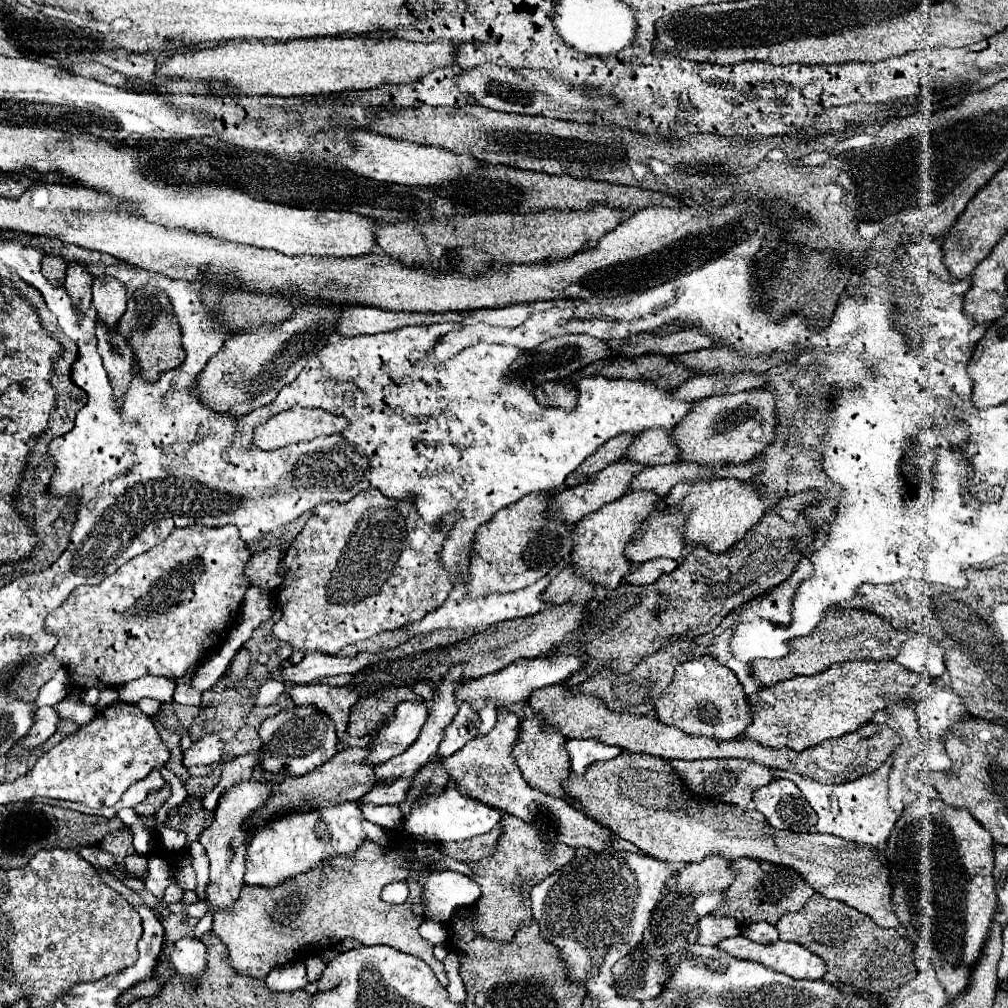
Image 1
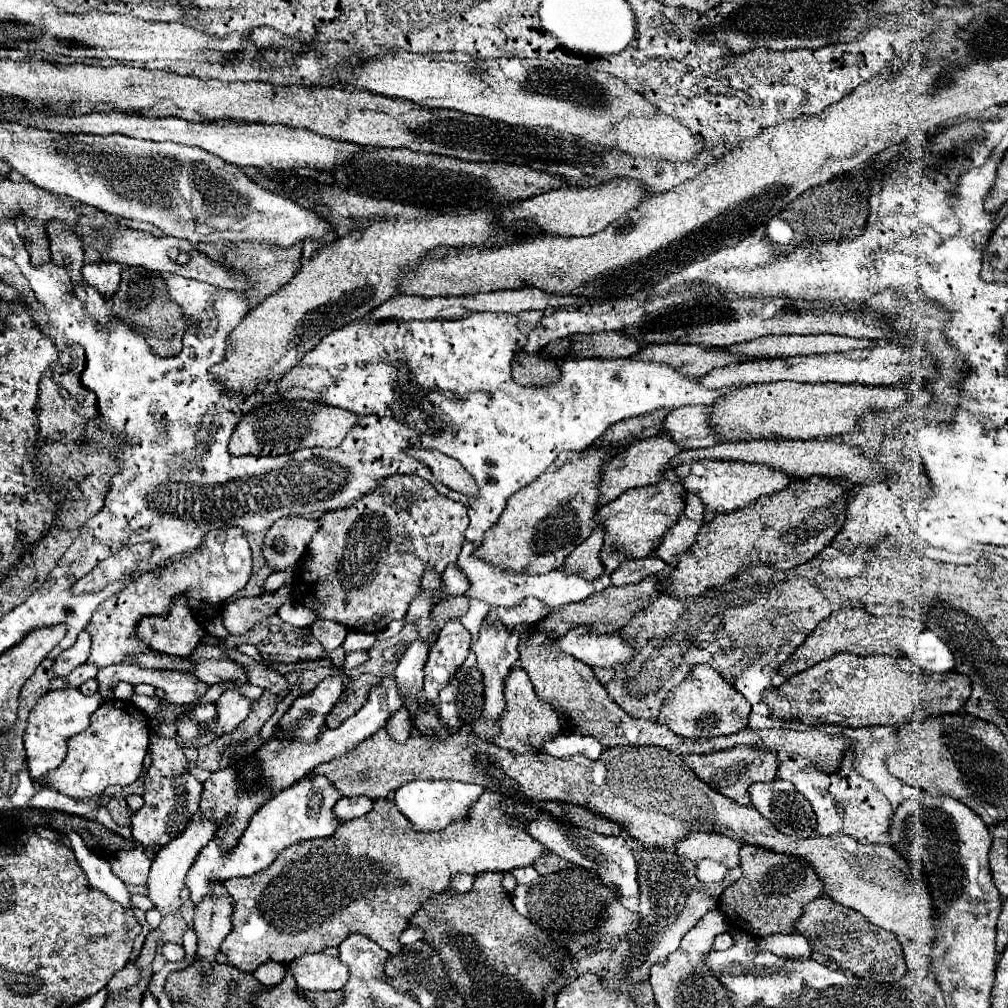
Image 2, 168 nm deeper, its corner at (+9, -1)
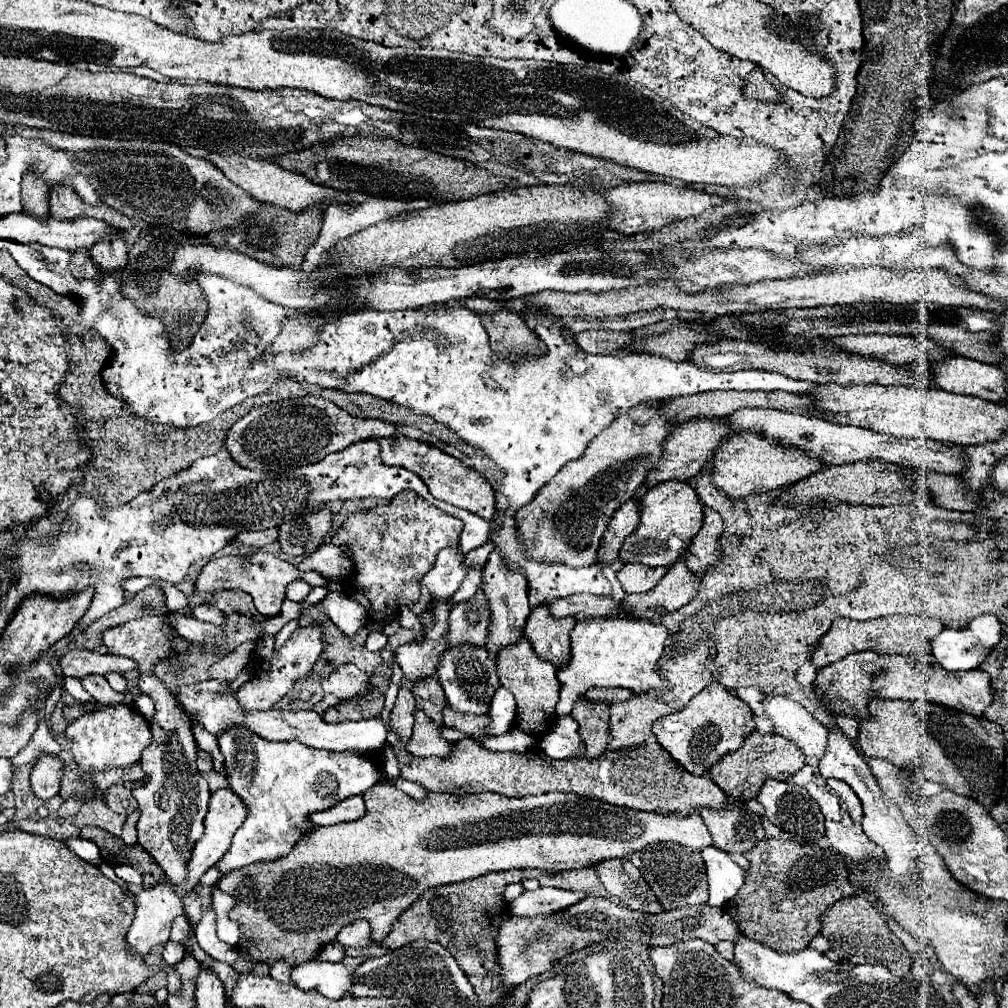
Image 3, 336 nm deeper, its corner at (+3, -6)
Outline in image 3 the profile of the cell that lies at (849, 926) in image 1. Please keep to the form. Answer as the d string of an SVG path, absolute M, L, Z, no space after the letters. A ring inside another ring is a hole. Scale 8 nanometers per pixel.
M863 895L855 897L845 897L831 905L823 915L821 915L821 935L829 939L831 951L837 953L839 959L845 959L853 965L863 965L863 963L879 963L885 965L891 973L897 977L907 977L911 969L911 957L901 943L897 935L887 931L887 921L881 917L877 907L869 903Z

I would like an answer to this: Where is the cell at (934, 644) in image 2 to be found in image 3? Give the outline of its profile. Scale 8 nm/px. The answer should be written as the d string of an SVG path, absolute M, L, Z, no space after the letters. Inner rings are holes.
M995 615L975 617L967 629L943 629L933 641L933 655L945 671L977 669L989 649L999 643L1001 627Z

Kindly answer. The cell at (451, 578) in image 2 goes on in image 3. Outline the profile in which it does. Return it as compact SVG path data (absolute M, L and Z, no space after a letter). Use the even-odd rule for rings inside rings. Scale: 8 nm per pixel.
M485 543L483 547L477 547L477 549L469 551L469 553L465 555L465 563L469 565L469 569L471 569L471 567L485 567L485 563L487 563L487 559L489 559L489 553L491 553L493 549L495 549L493 543Z

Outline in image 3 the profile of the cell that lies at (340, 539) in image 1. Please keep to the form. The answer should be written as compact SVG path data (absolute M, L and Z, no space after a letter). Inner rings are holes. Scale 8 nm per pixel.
M409 489L395 495L387 505L351 513L331 537L333 545L347 547L347 557L355 571L341 579L343 587L349 587L343 593L363 605L371 621L385 623L391 615L397 615L401 607L411 607L419 601L421 577L431 569L441 549L459 547L461 531L463 521L459 517L447 515ZM359 587L369 587L369 599Z

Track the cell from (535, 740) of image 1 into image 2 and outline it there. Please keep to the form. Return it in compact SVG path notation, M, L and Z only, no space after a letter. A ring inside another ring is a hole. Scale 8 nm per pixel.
M515 666L509 670L509 674L503 682L503 696L505 696L505 714L499 718L499 734L493 736L493 744L507 748L515 754L541 752L543 740L561 732L557 712L553 710L553 706L549 702L541 700L535 694L533 684L523 668Z

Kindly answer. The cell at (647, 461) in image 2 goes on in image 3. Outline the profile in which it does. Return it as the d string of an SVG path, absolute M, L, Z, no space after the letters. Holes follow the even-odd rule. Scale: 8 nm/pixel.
M693 419L693 421L687 421L683 425L673 427L669 437L665 439L665 443L661 447L663 455L659 459L659 465L647 473L643 487L653 487L657 483L671 481L671 479L689 481L691 477L695 477L703 469L707 459L711 459L711 455L719 449L725 433L727 433L727 429L725 429L725 425L719 423L719 419Z

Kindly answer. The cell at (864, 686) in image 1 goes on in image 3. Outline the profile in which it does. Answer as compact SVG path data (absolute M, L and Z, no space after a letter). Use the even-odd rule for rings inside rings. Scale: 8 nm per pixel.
M873 651L853 653L841 661L819 669L813 681L813 693L821 697L833 715L847 715L853 719L869 719L869 703L873 699L903 699L917 701L927 699L969 715L983 715L991 703L989 675L981 669L971 669L963 673L947 673L931 657L903 657L903 655L877 655Z

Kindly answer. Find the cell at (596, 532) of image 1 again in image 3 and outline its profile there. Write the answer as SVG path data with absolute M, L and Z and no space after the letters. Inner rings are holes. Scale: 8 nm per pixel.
M681 481L659 483L641 497L639 501L639 527L625 539L619 559L623 563L645 563L645 565L671 565L679 559L681 549L685 551L691 539L701 529L703 505L697 499L697 493L691 485Z

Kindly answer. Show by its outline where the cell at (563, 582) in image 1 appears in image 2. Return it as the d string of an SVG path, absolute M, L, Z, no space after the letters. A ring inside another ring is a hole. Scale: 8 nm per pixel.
M595 526L593 534L567 556L563 570L567 574L583 574L585 580L595 580L597 576L601 576L603 564L599 560L599 552L603 546L603 536L605 526Z

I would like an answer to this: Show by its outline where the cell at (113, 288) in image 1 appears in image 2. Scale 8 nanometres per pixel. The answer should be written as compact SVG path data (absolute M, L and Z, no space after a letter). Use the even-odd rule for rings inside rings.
M87 262L81 272L87 284L95 286L105 298L117 290L121 280L121 264L117 262Z

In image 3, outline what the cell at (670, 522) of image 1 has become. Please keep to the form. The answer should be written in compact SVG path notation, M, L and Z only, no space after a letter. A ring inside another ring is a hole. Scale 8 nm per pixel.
M705 509L701 531L693 537L685 555L681 555L681 559L685 561L689 571L703 573L711 565L715 565L721 533L723 533L723 521L721 521L719 513L715 513L713 509Z

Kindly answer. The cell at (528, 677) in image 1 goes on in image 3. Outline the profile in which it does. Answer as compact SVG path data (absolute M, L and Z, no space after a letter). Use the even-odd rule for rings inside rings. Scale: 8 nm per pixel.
M597 617L589 621L577 621L575 629L571 631L571 659L557 670L557 678L561 683L557 715L570 714L577 699L591 685L627 687L635 693L663 691L667 681L659 677L657 665L667 639L669 631L653 621L639 621L629 617Z

